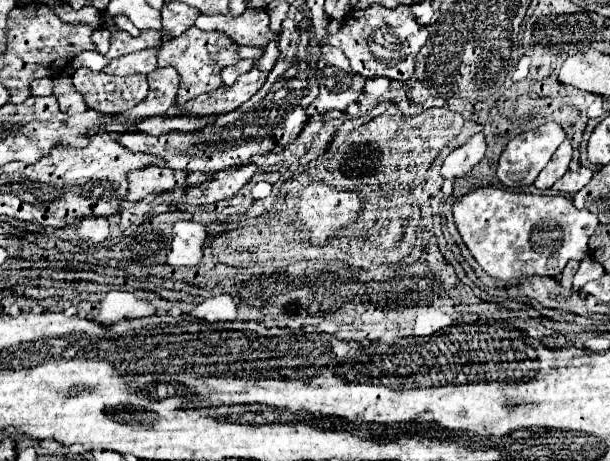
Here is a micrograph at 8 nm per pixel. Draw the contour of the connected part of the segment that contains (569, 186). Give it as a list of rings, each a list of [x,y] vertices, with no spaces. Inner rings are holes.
[[[579,166],[577,170],[567,170],[565,176],[553,184],[553,190],[565,192],[565,194],[575,194],[591,180],[591,176],[593,176],[593,172],[583,166]]]

